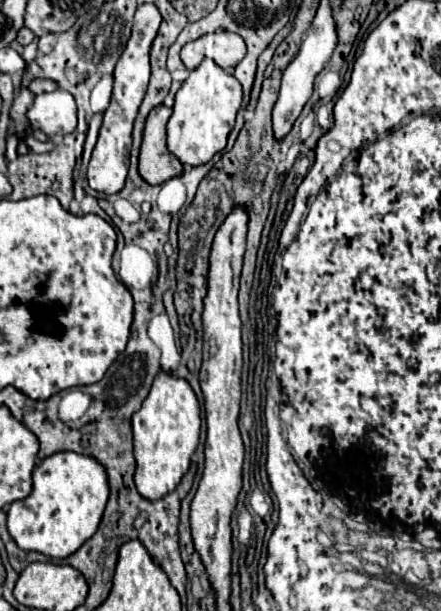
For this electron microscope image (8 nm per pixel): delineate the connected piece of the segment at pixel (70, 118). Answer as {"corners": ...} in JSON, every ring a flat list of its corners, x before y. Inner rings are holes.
{"corners":[[55,89,53,93,37,95,25,117,29,121,29,129,23,137,29,137,35,129,41,129,47,137,55,133,69,135,77,127,77,105,71,93]]}

